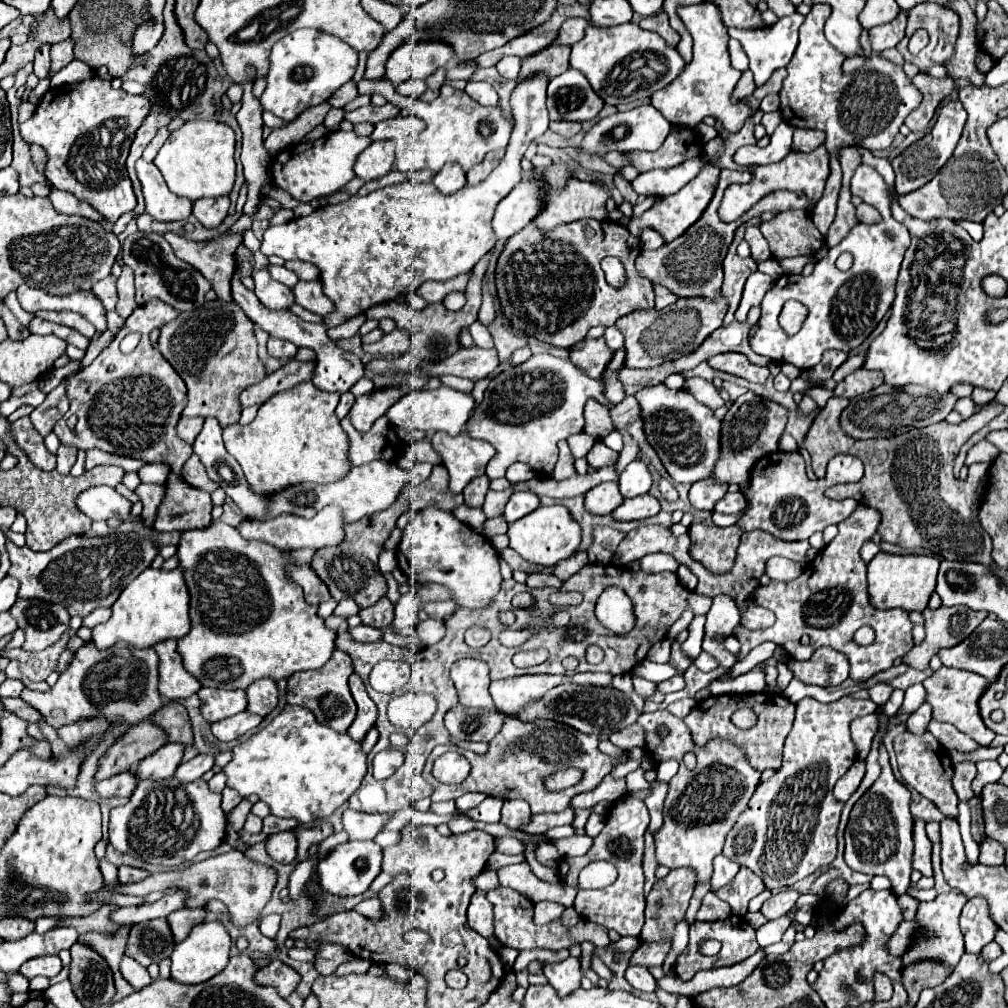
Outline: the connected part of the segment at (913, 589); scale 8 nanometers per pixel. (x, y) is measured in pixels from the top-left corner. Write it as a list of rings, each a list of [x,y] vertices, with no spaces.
[[[878,552],[868,562],[868,594],[872,606],[880,610],[902,608],[906,612],[922,612],[936,588],[936,574],[940,562],[934,556],[896,556]]]

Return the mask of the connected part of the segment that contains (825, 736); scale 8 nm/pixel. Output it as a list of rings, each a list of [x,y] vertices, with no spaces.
[[[810,696],[802,698],[796,704],[796,720],[786,736],[784,744],[784,764],[768,782],[760,782],[746,812],[738,818],[730,834],[726,836],[724,856],[734,860],[740,866],[750,868],[756,876],[762,878],[768,890],[778,890],[784,886],[792,886],[794,882],[806,878],[816,872],[820,866],[830,864],[836,858],[836,828],[840,822],[840,812],[844,808],[842,802],[834,800],[832,788],[836,780],[854,764],[856,748],[850,740],[850,722],[860,716],[868,716],[876,710],[872,700],[854,700],[850,696],[842,696],[836,702],[818,702]]]

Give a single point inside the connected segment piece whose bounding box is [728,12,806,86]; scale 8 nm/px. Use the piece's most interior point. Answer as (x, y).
(769, 48)

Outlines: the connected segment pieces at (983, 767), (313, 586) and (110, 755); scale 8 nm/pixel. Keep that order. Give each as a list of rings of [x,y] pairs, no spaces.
[[[984,760],[984,762],[978,762],[976,768],[978,768],[978,774],[976,774],[974,784],[972,784],[974,796],[980,794],[982,786],[984,786],[986,782],[996,782],[996,780],[1000,780],[1000,776],[1002,776],[1002,772],[1004,772],[1004,768],[1002,768],[996,760]]]
[[[304,564],[304,566],[292,566],[290,572],[288,572],[288,576],[304,588],[304,598],[306,598],[308,604],[318,606],[320,602],[326,602],[326,600],[332,598],[330,592],[328,592],[328,588],[326,588],[326,584],[308,568],[308,564]]]
[[[142,720],[130,726],[98,760],[98,770],[94,780],[106,780],[120,772],[128,772],[130,766],[138,764],[150,752],[156,752],[166,744],[166,734],[154,726],[150,720]]]

